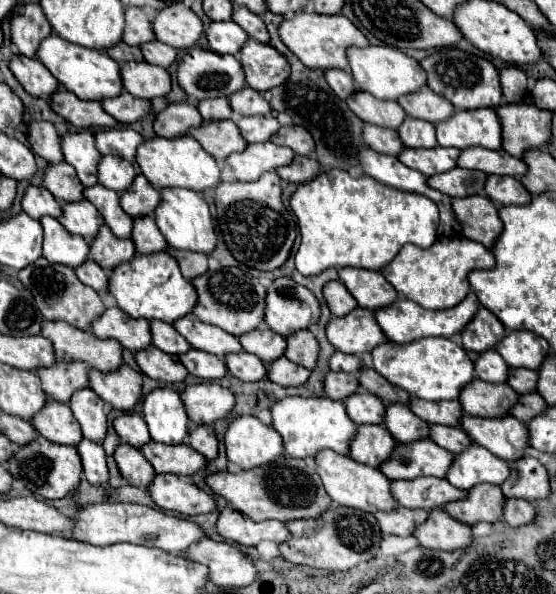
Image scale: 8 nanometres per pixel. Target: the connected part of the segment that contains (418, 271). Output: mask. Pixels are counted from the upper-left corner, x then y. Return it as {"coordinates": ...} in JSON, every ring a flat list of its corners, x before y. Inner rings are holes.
{"coordinates":[[439,237,431,247,421,249,417,245,403,245,395,261,381,269,383,277,403,297,419,303,425,309,447,309,455,307,469,293,467,275,471,269,493,269,495,257,489,249,477,241,465,237]]}

